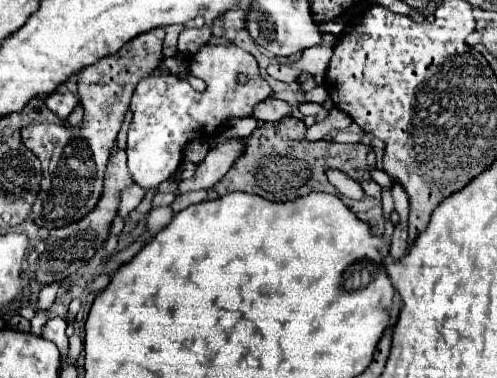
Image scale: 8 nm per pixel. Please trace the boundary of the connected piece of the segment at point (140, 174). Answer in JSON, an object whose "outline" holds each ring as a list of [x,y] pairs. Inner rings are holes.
{"outline":[[[204,45],[190,59],[190,73],[200,77],[206,83],[204,93],[194,91],[188,85],[188,81],[182,81],[176,75],[152,75],[148,79],[142,79],[138,83],[136,91],[134,91],[134,97],[132,97],[132,103],[130,103],[134,117],[132,117],[132,123],[130,123],[130,129],[128,129],[126,153],[128,153],[128,169],[134,177],[134,181],[144,189],[154,189],[162,181],[166,181],[166,179],[170,179],[178,173],[178,167],[180,167],[180,161],[182,161],[182,149],[184,149],[186,143],[214,135],[232,117],[248,117],[256,103],[260,103],[260,101],[264,101],[272,95],[270,85],[260,75],[260,69],[258,69],[254,55],[250,55],[248,51],[244,51],[236,45],[214,45],[214,47]],[[240,73],[248,75],[248,81],[244,85],[238,83]]]}

